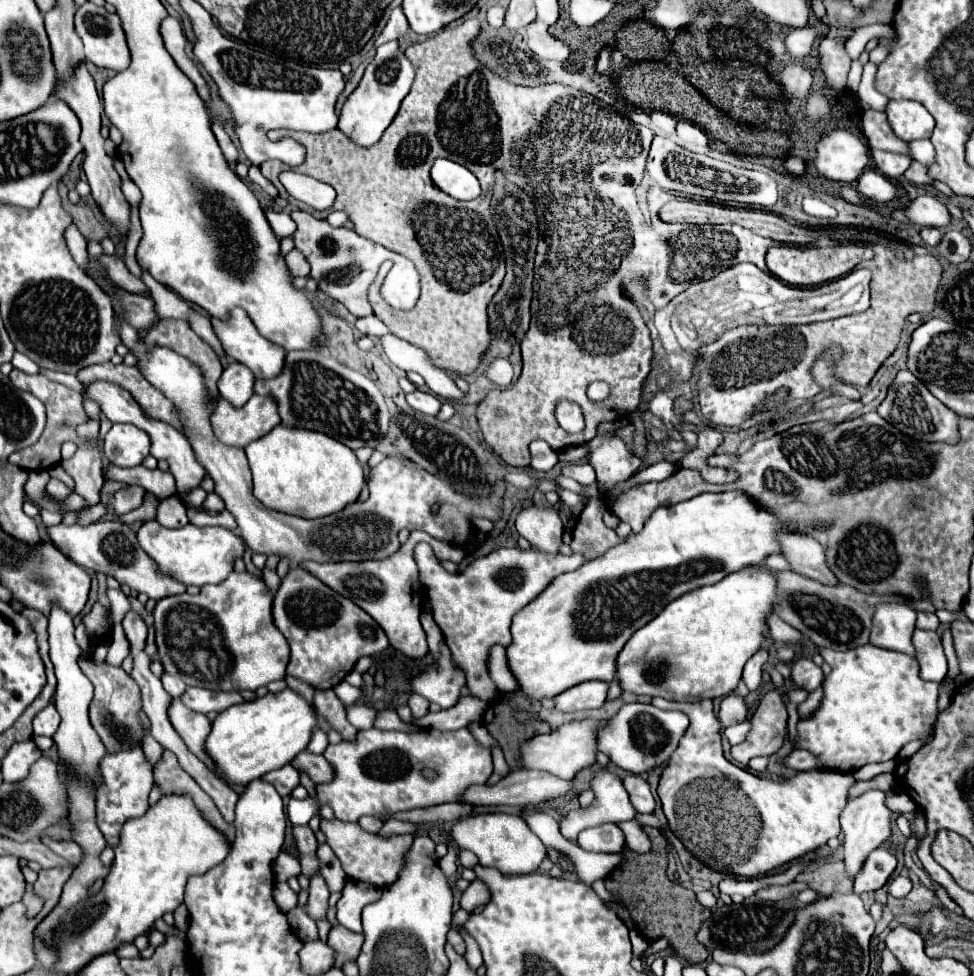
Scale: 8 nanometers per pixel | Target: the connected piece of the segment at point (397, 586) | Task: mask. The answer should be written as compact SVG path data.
M411 531L407 543L401 545L401 549L397 553L393 553L391 557L381 559L381 561L303 563L301 567L307 571L313 571L313 575L317 575L325 585L333 587L333 591L353 599L363 611L367 611L383 627L383 631L389 639L389 645L395 651L401 651L403 655L407 655L411 659L423 659L427 655L427 641L425 641L425 631L419 623L419 615L423 611L423 597L427 599L427 595L425 595L425 587L421 587L421 583L417 583L419 571L417 571L417 563L413 559L413 549L419 541L427 541L441 561L463 561L463 557L465 557L465 551L457 545L439 541L425 531Z

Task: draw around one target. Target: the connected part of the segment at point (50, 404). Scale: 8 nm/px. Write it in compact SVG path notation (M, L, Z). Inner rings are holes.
M13 369L11 375L9 375L9 379L11 379L11 383L17 389L33 393L47 407L47 427L45 427L41 439L35 445L31 445L31 447L27 447L23 451L15 451L13 455L9 455L9 463L17 465L21 469L27 469L27 471L47 471L47 469L51 469L51 467L55 467L55 465L61 463L61 445L65 441L77 441L77 443L81 443L79 435L75 433L75 427L81 425L81 423L85 423L85 419L89 419L87 413L85 413L85 409L83 409L83 403L81 403L83 397L77 391L73 391L73 389L61 385L61 383L49 381L45 375L25 375L23 371Z

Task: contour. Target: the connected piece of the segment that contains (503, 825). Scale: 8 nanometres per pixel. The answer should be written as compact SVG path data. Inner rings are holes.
M481 813L459 819L453 825L453 839L461 849L469 849L477 855L479 863L485 867L495 867L503 875L523 875L533 873L539 863L547 857L547 849L541 839L527 827L525 819L507 813Z

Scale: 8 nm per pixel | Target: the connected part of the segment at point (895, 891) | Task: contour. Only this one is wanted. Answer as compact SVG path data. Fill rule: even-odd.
M897 875L889 885L889 893L893 897L905 897L909 891L911 891L911 879L903 875Z

